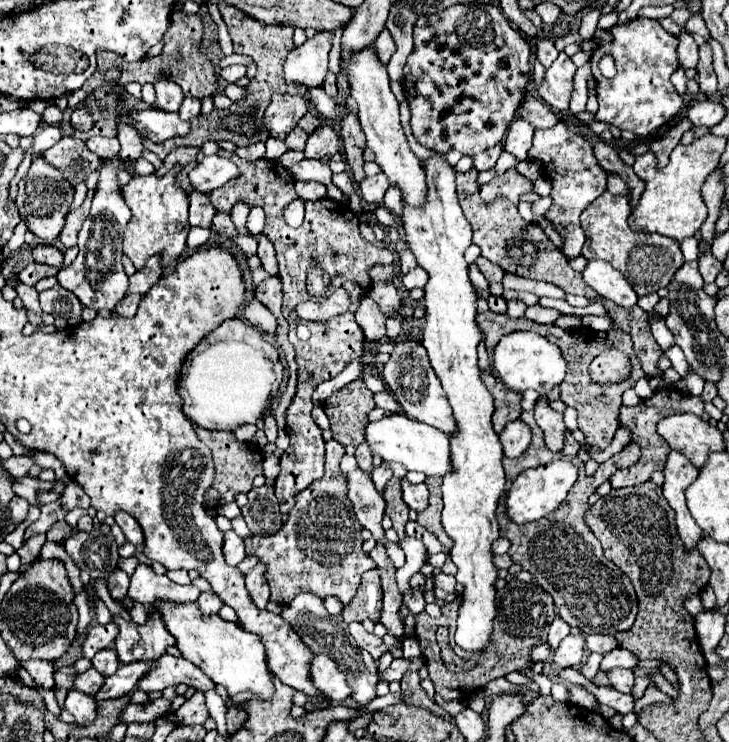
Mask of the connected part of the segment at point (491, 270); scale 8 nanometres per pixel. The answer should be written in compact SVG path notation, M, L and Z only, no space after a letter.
M476 258L476 266L478 266L478 270L486 276L486 280L488 280L488 290L490 290L490 294L494 294L494 296L502 296L502 292L504 292L504 288L502 288L502 276L504 276L504 272L496 266L496 264L492 264L492 262L488 262L486 258Z

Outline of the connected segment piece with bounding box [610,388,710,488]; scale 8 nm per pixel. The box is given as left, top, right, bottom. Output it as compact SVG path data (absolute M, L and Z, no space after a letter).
M664 388L660 392L654 392L654 396L650 400L642 400L638 406L634 408L626 408L622 406L620 408L620 424L622 426L628 426L632 430L632 442L638 442L640 448L642 448L642 458L638 460L636 466L628 468L628 470L618 470L610 476L610 484L612 488L624 488L624 486L636 486L636 484L644 484L650 480L652 472L656 470L664 470L664 464L666 464L666 458L668 458L668 444L664 444L664 440L660 440L658 432L656 432L656 424L666 418L666 416L672 416L672 414L678 414L678 412L690 412L690 414L696 414L698 418L702 420L710 420L710 416L704 412L704 402L702 398L694 398L694 396L686 396L682 394L680 390L676 388Z

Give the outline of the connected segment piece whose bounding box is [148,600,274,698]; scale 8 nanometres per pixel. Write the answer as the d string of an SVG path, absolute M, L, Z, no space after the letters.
M156 600L156 606L150 608L148 614L158 612L174 636L178 650L186 660L196 664L210 680L224 686L228 694L236 694L242 690L252 690L260 698L270 698L274 694L272 676L266 664L264 646L258 636L246 632L234 622L220 618L220 614L204 616L198 604L176 604L172 600Z

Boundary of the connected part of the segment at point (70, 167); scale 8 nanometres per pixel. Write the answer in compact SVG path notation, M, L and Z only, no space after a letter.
M62 138L50 150L44 152L44 160L64 172L64 178L70 184L84 182L90 172L94 172L100 164L100 158L92 154L86 144L78 138Z

